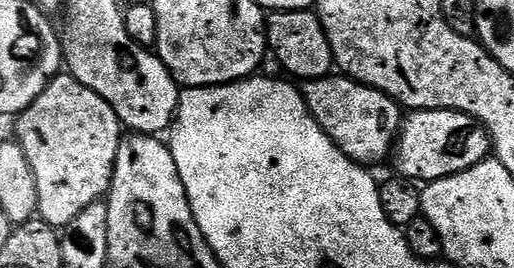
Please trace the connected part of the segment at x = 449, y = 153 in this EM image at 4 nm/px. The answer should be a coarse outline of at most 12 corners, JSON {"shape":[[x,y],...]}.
{"shape":[[414,110],[392,161],[436,184],[490,157],[489,132],[458,110]]}

